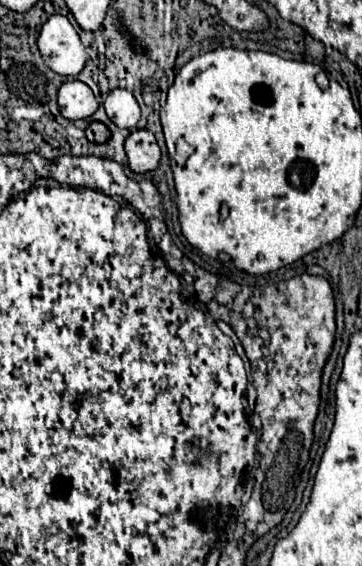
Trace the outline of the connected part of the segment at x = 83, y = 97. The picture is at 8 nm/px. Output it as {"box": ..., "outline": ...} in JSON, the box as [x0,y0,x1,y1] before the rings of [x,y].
{"box":[57,80,97,120],"outline":[[[79,80],[65,82],[59,88],[57,102],[59,102],[61,116],[67,120],[89,118],[97,110],[97,100],[95,100],[91,88]]]}

